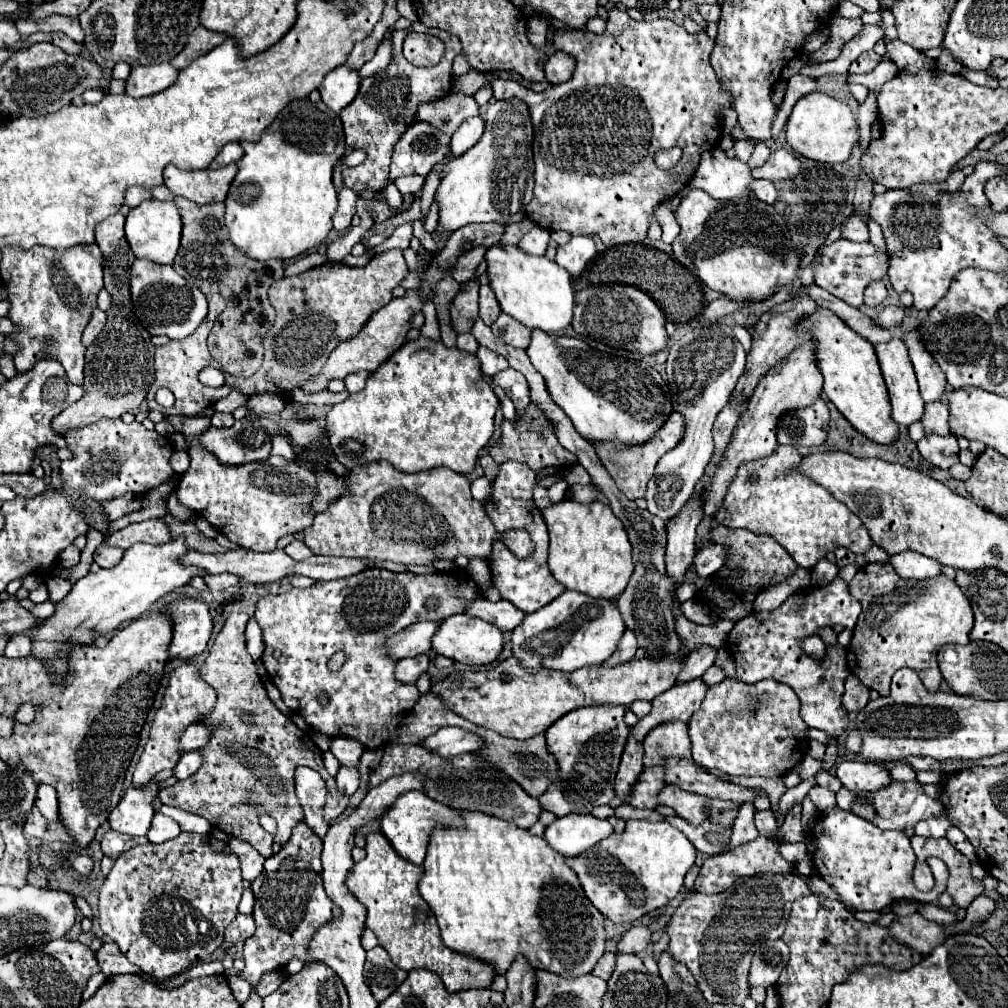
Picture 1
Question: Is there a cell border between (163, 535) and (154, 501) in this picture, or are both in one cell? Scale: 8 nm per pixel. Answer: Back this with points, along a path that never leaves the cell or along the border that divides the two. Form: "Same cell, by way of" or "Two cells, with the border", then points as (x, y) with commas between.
Two cells, with the border (109, 532), (119, 531), (120, 529), (123, 529), (124, 527), (127, 527), (129, 524), (135, 522), (147, 521), (148, 519), (153, 518), (163, 518)

